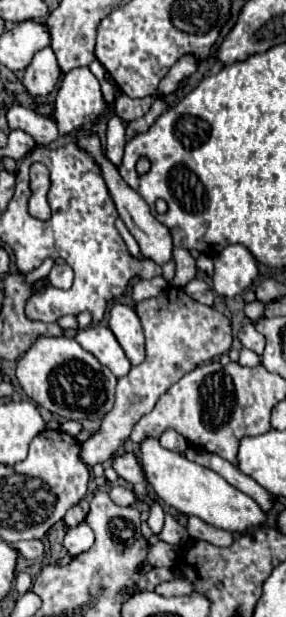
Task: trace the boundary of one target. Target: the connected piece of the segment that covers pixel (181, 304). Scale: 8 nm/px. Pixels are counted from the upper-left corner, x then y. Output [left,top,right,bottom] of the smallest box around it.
[79,287,233,467]

